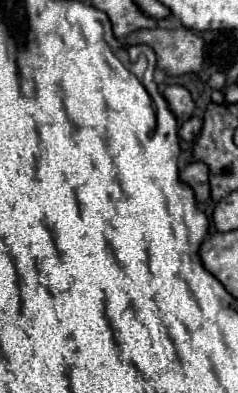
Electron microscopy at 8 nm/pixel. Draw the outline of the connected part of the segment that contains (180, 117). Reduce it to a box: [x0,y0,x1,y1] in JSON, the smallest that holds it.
[164,86,194,122]

